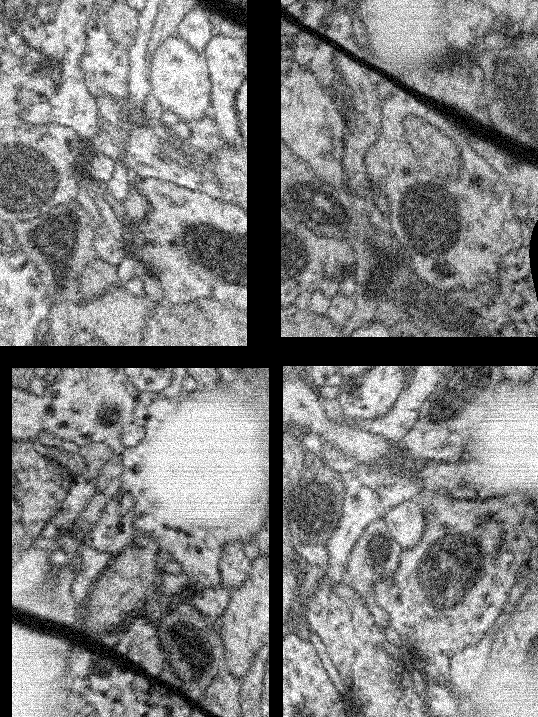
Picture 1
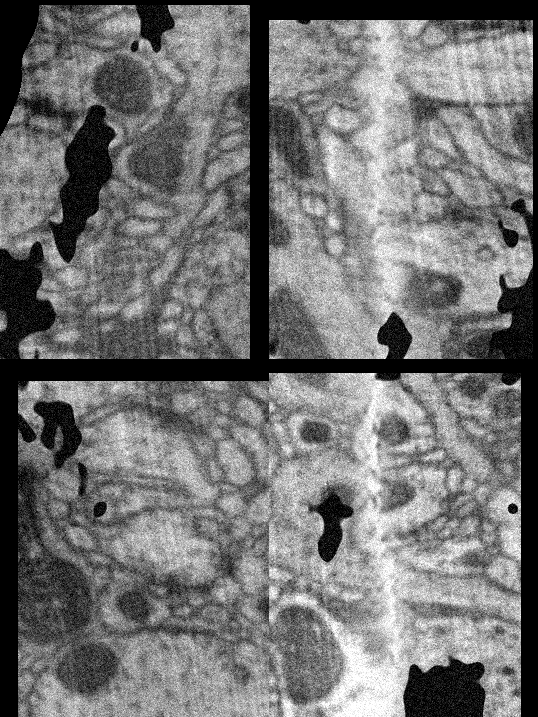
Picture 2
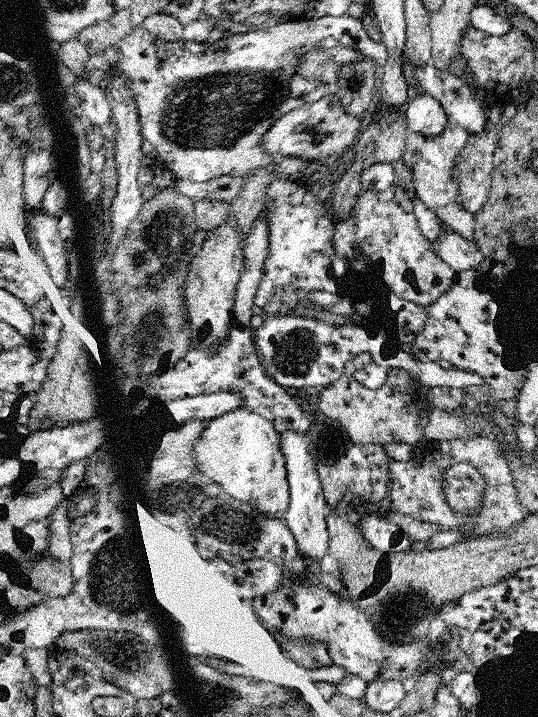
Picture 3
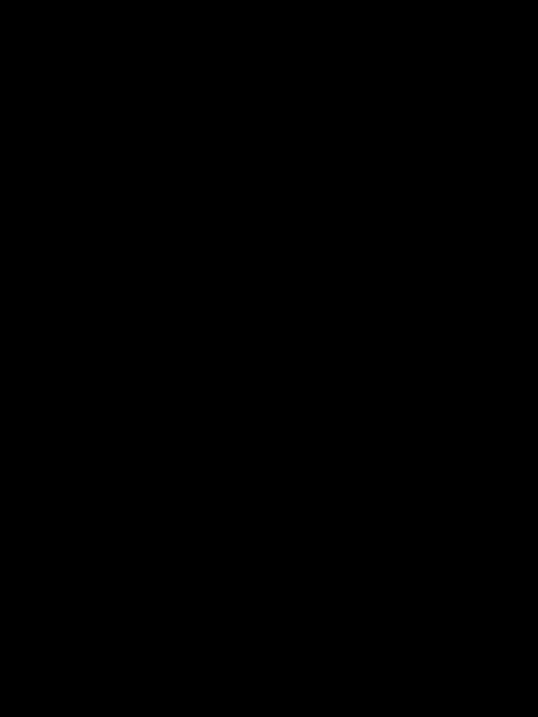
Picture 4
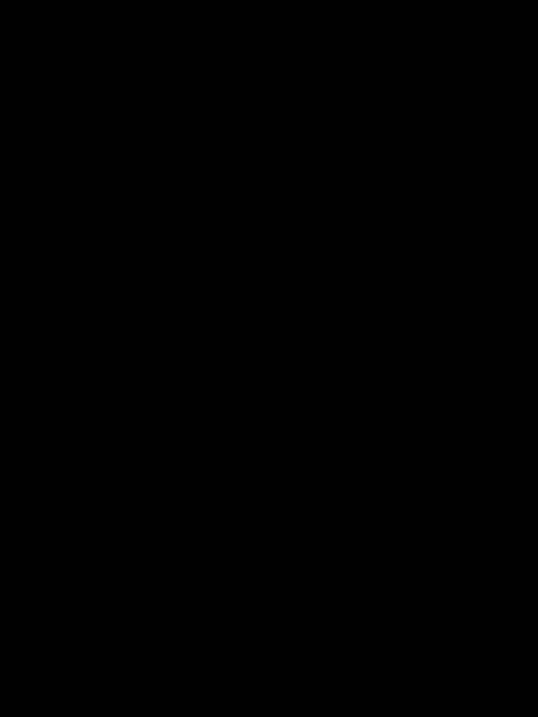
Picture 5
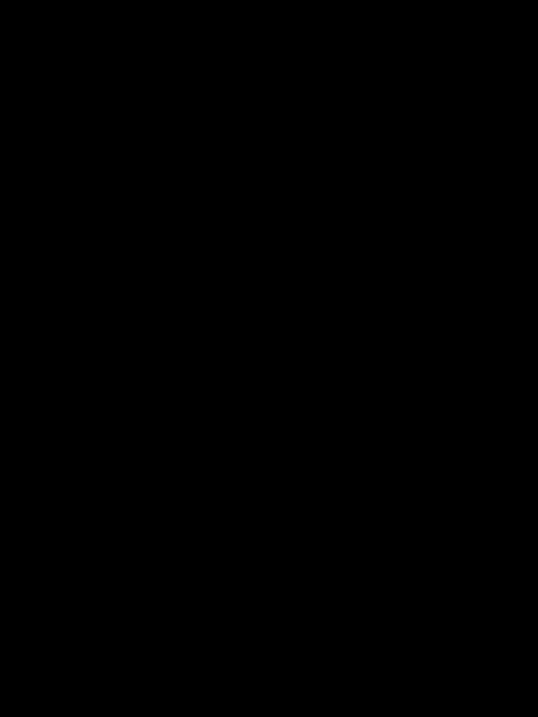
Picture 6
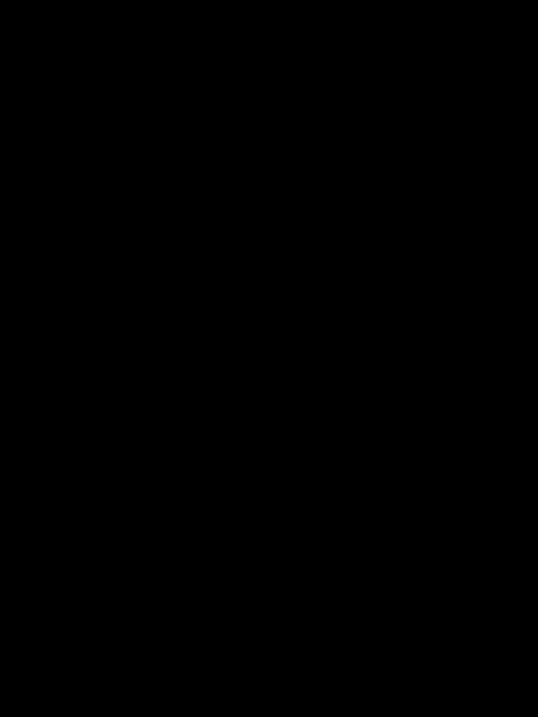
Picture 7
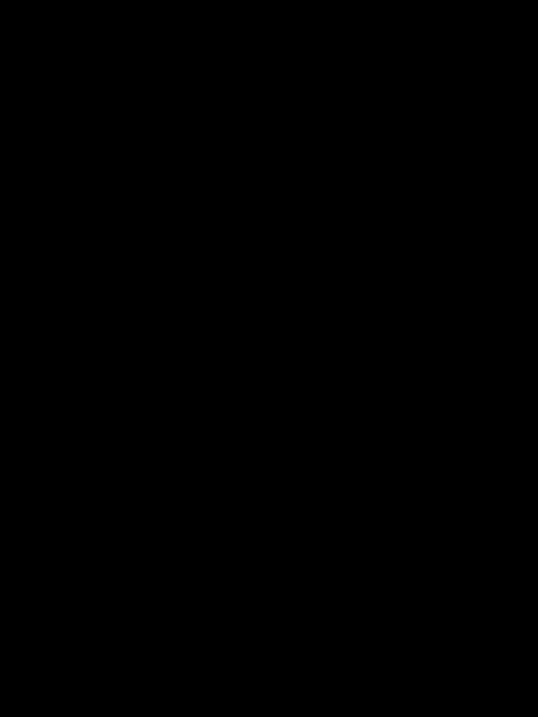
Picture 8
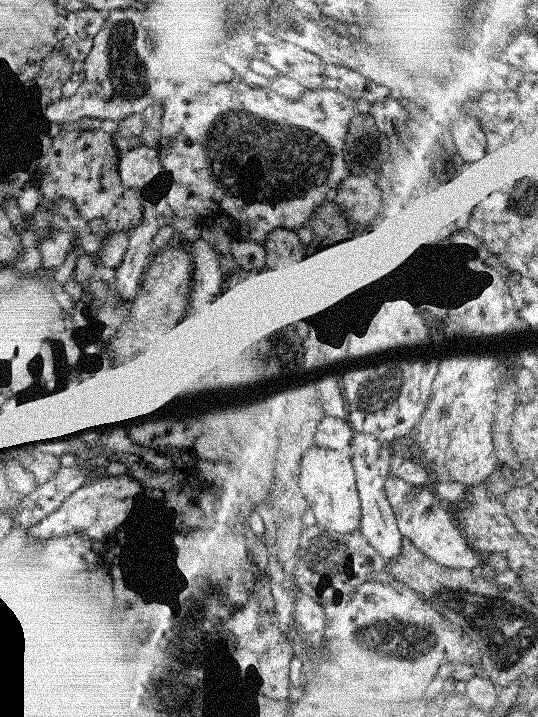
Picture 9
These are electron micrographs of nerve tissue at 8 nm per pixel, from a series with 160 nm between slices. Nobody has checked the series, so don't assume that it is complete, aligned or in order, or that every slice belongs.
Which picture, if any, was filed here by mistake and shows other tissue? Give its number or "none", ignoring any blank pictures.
2

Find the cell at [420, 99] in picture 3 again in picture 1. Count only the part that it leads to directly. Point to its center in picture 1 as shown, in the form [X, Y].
[405, 519]

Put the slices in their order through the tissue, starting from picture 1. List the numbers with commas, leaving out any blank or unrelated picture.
1, 9, 3

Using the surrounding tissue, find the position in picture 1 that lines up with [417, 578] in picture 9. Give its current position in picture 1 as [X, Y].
[303, 192]

